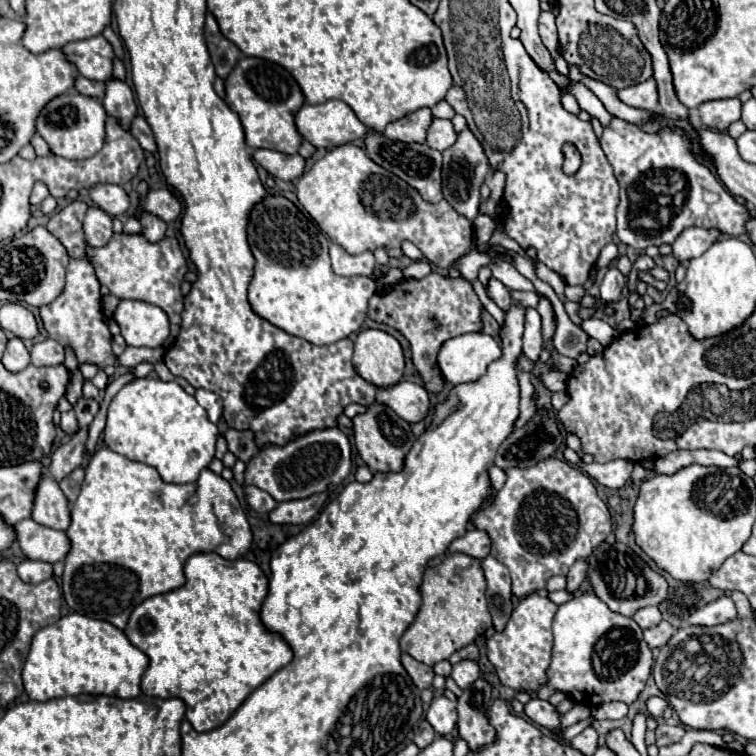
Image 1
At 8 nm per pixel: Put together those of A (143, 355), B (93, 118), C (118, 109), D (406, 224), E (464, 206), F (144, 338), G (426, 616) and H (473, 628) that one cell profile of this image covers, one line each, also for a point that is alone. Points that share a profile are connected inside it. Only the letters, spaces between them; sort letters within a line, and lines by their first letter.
A
B
C
D
E
F
G H

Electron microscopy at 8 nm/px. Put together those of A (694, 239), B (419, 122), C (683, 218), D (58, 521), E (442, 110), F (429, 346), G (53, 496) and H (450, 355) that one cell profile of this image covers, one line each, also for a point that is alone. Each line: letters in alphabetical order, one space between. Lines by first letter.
A
B
C
D G
E
F
H

